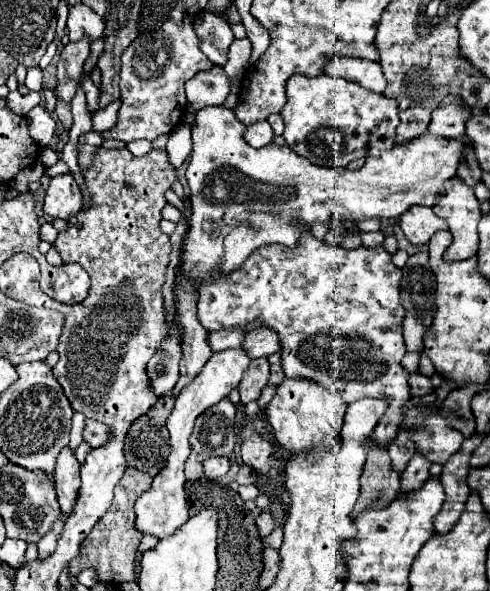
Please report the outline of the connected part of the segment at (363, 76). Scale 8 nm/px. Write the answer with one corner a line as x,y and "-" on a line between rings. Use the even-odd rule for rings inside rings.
336,58
326,66
326,72
338,78
356,82
374,92
384,92
386,88
386,80
384,80
384,74
380,72
378,62
356,60
356,58

